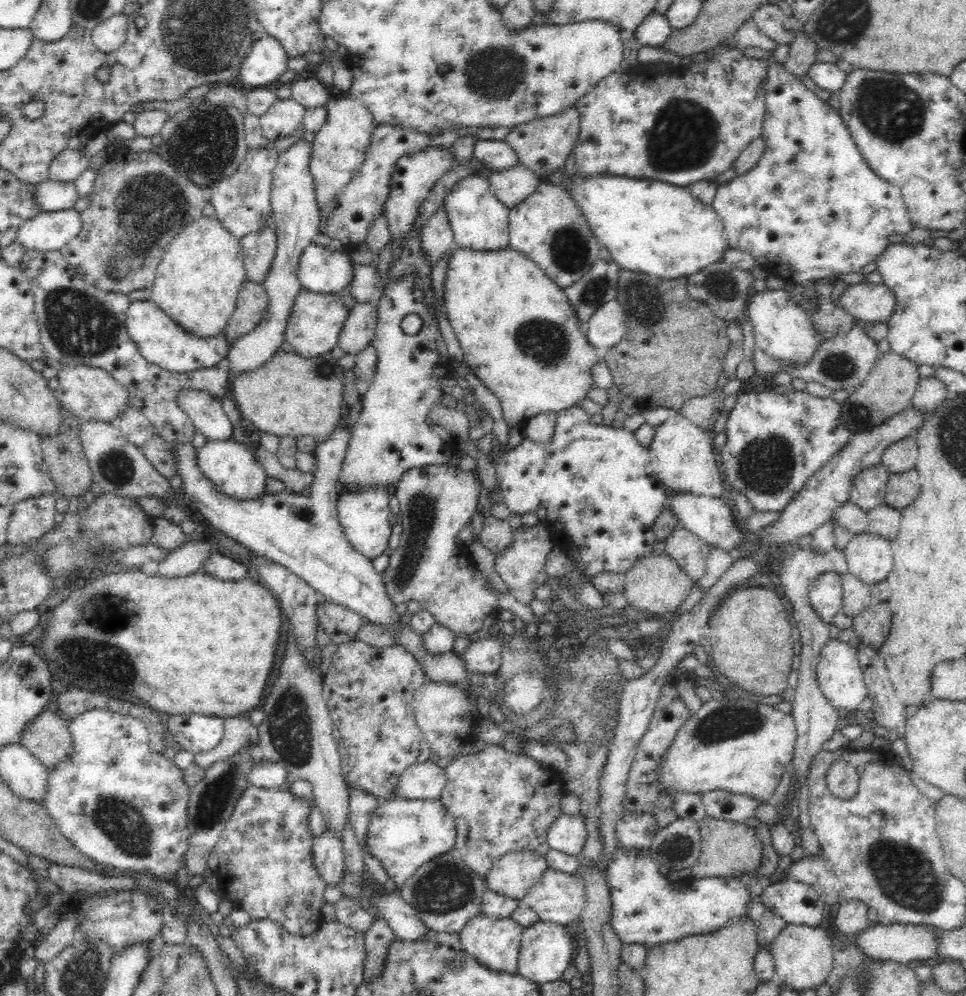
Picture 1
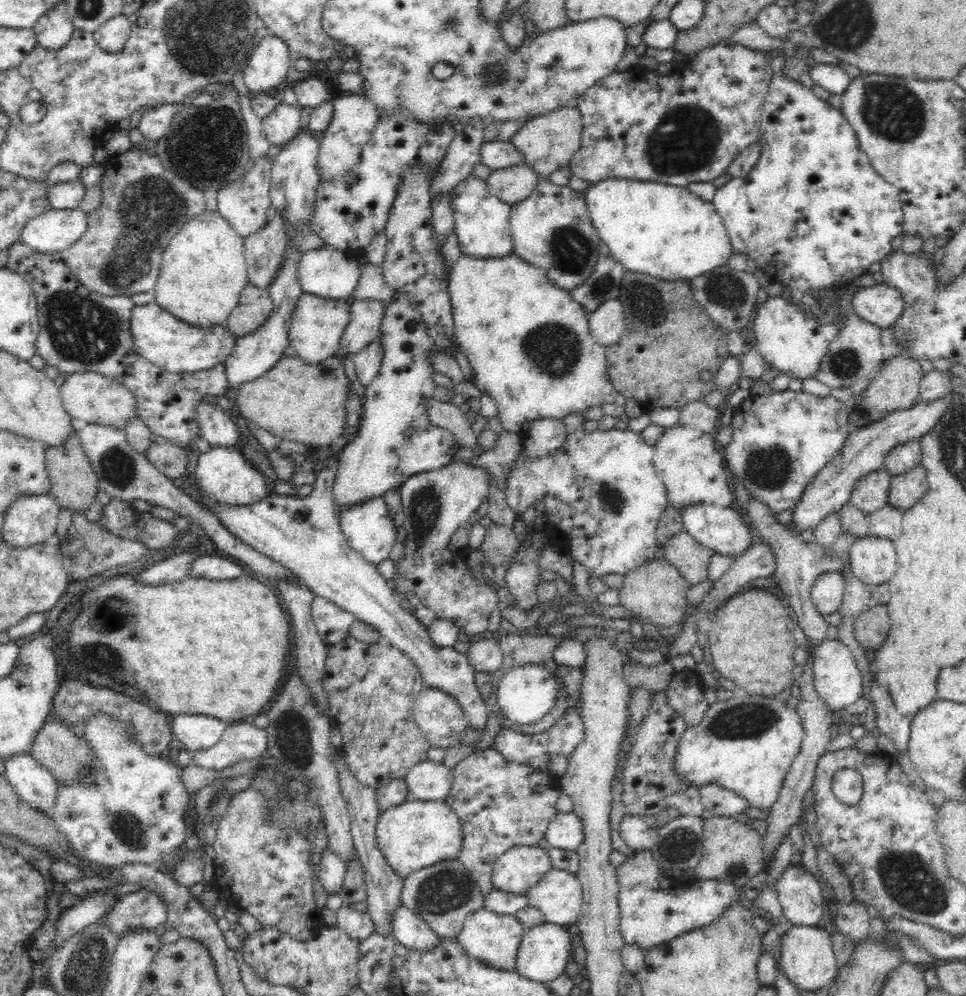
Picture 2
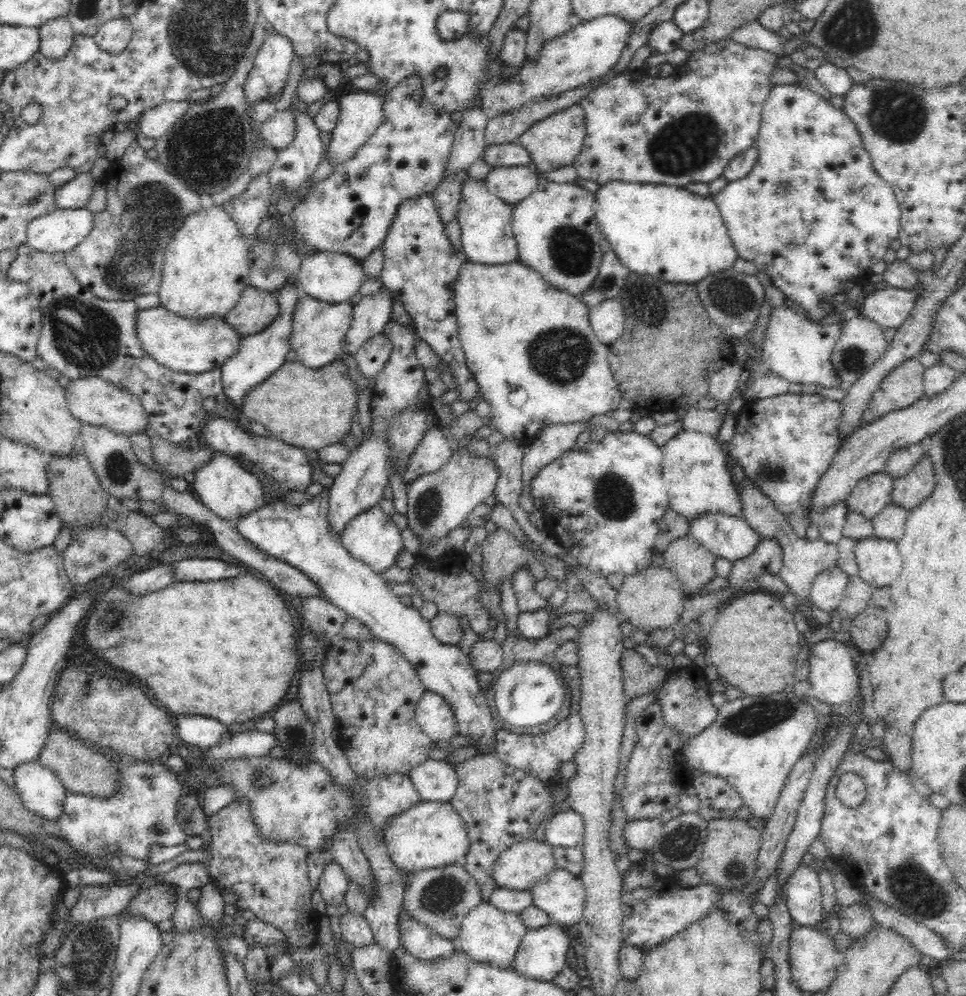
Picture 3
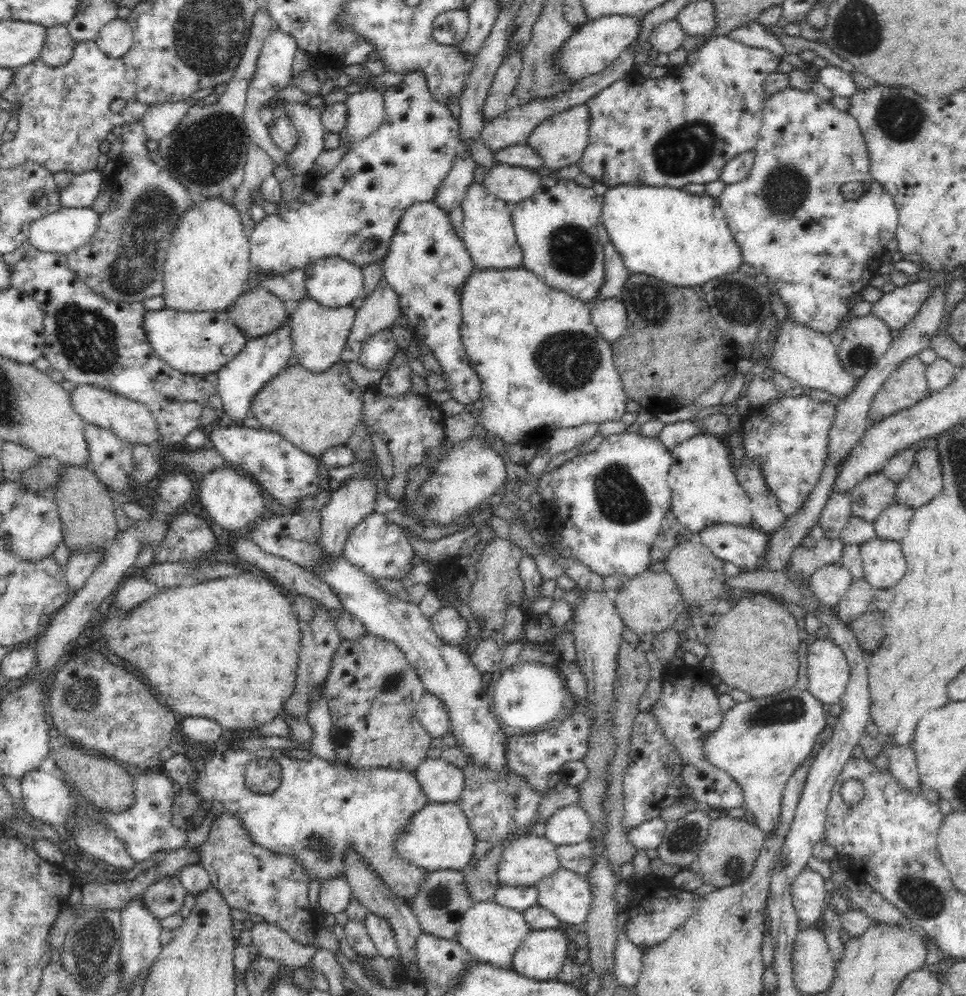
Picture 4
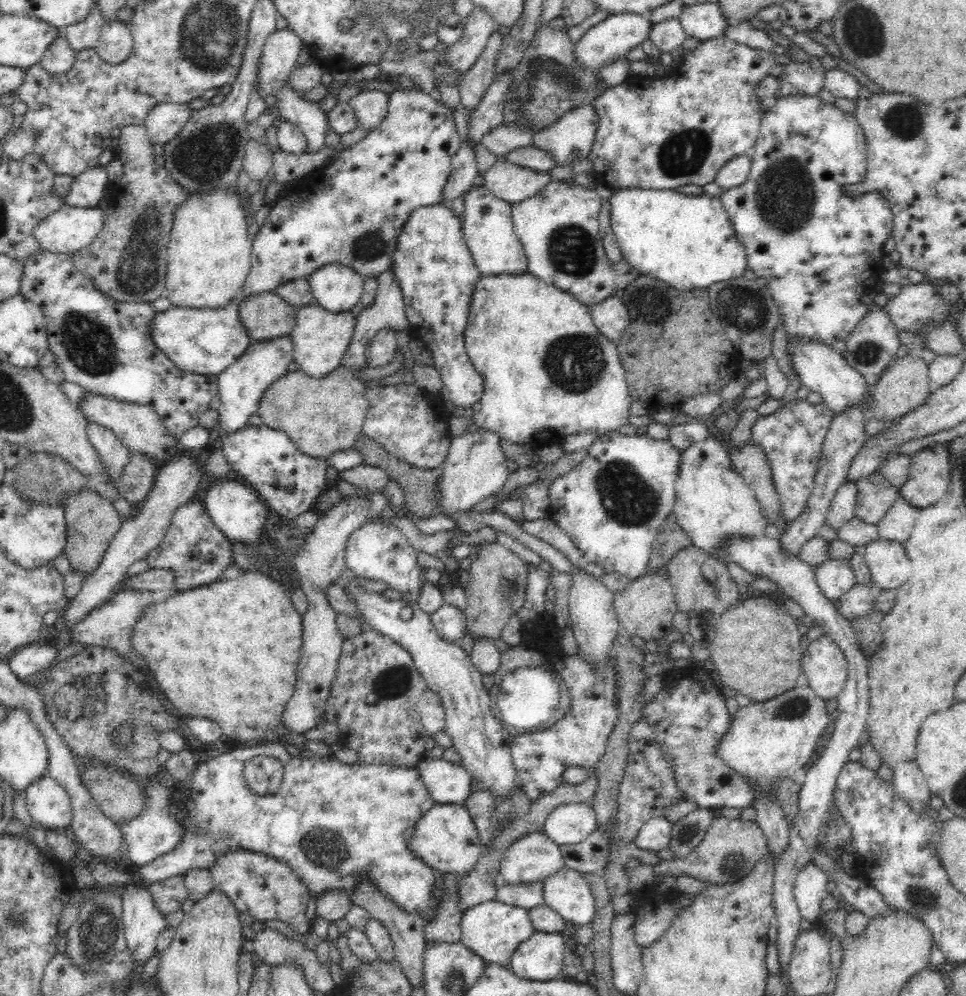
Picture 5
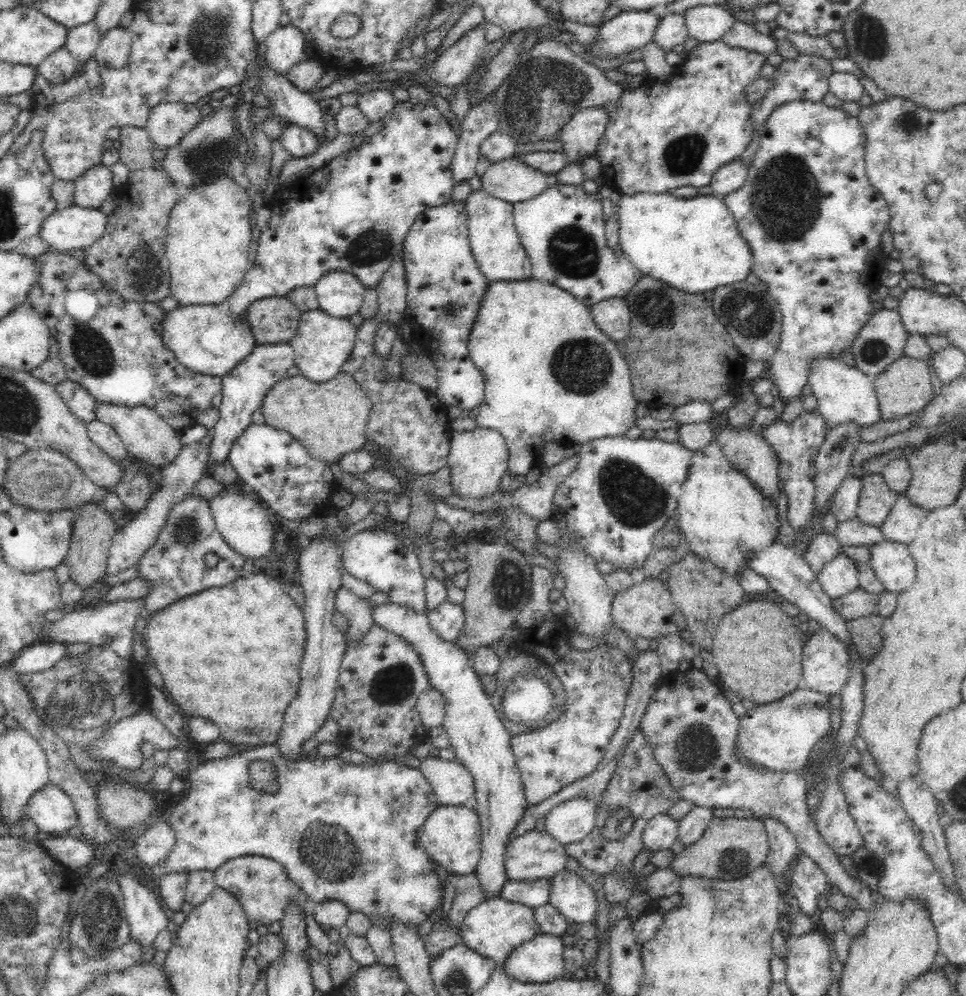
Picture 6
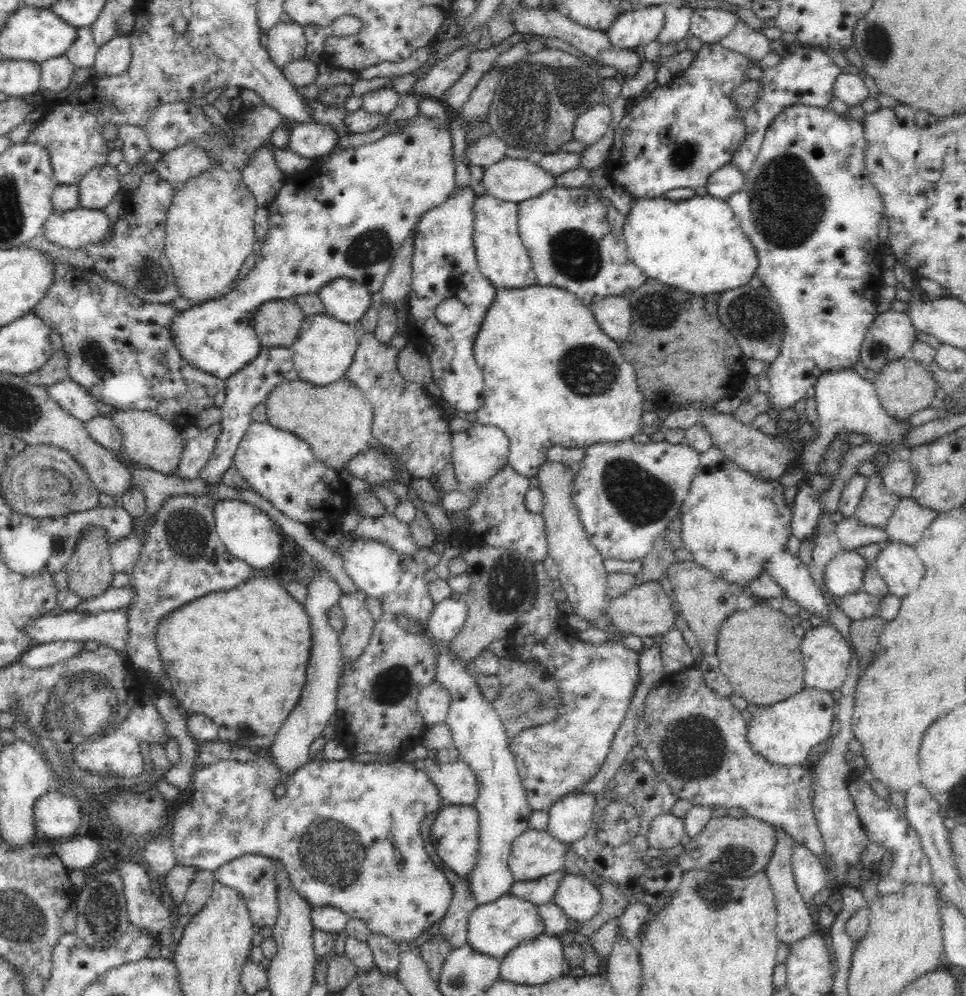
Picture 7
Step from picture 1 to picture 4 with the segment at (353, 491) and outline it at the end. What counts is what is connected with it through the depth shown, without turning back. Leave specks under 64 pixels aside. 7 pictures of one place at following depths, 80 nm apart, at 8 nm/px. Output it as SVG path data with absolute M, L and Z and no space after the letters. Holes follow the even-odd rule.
M376 511L350 530L343 554L354 566L374 579L394 578L403 581L404 574L413 567L410 561L414 552L403 528L389 524L385 514Z

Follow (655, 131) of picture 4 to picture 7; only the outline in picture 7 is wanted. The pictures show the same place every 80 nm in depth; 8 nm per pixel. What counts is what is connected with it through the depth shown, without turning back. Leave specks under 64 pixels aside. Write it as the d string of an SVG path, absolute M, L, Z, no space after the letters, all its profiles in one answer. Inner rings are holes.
M720 42L703 43L689 68L676 74L668 85L657 85L646 95L627 100L626 112L614 129L614 142L603 166L613 184L624 187L632 197L663 196L674 188L706 186L710 175L731 162L734 153L746 140L746 126L739 108L733 102L733 90L748 80L746 71L757 66L756 61L726 49Z

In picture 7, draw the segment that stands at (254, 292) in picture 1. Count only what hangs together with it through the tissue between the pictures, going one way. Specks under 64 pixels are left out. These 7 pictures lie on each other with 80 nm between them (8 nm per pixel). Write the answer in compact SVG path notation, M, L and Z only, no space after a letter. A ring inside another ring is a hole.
M293 299L270 300L254 310L252 325L262 346L289 348L300 334L304 316Z

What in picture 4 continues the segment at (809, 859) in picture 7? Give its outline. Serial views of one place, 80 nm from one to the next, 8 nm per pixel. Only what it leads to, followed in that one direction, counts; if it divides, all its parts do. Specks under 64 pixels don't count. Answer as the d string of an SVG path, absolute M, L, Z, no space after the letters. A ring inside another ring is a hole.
M806 867L790 884L792 905L800 923L808 926L820 920L825 907L824 877Z

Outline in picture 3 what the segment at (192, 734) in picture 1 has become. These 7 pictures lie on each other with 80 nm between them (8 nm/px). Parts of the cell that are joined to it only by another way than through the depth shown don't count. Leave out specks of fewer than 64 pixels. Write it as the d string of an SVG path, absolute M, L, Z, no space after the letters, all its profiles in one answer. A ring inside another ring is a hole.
M200 715L178 716L175 726L183 744L194 752L214 746L224 732L224 724L219 720Z

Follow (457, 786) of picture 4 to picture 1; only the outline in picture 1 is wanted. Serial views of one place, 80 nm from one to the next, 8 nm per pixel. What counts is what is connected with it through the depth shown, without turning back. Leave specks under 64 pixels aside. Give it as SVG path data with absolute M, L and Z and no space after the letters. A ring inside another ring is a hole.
M435 762L408 766L398 778L393 794L410 800L440 798L446 784L444 769Z

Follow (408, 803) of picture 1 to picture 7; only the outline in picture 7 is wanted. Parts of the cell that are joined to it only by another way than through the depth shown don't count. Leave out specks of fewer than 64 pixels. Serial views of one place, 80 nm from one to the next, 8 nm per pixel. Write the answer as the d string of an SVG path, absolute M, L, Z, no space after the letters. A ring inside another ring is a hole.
M443 805L436 814L429 839L443 866L451 868L459 877L467 877L475 867L479 851L479 814L473 805Z

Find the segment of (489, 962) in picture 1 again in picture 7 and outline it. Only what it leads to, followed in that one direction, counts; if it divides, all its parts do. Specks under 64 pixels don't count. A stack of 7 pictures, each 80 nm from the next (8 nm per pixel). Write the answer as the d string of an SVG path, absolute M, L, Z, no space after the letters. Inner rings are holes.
M504 895L474 908L466 926L466 942L479 953L502 960L513 948L524 941L536 938L543 930L544 923L534 903L512 895Z

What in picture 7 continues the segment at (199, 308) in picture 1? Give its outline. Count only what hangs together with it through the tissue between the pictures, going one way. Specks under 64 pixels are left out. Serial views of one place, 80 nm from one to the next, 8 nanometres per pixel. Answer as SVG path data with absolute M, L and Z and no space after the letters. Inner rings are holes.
M212 167L210 170L204 171L198 176L187 180L180 190L175 191L173 202L167 212L167 221L165 226L165 255L168 257L170 266L172 267L172 273L175 277L176 287L178 287L178 296L188 299L189 302L203 303L210 299L217 299L223 294L230 291L234 284L237 282L236 278L239 275L240 269L244 264L244 260L248 258L248 254L253 252L252 246L254 246L254 217L256 209L258 208L257 200L255 196L250 192L250 189L244 184L242 180L241 171L234 169L233 171L226 172L222 167Z

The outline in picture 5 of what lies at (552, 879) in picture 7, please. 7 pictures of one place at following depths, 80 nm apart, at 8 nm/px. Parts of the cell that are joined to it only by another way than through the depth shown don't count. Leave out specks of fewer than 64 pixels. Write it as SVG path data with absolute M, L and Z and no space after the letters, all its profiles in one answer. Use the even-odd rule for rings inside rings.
M542 880L531 883L499 883L495 899L528 910L542 905Z

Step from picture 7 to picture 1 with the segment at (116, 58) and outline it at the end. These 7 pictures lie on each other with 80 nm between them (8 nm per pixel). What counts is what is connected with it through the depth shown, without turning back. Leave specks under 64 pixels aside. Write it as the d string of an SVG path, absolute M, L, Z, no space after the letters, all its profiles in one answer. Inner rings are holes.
M118 14L100 22L91 31L91 40L98 51L111 53L124 45L127 38L127 24L129 18Z

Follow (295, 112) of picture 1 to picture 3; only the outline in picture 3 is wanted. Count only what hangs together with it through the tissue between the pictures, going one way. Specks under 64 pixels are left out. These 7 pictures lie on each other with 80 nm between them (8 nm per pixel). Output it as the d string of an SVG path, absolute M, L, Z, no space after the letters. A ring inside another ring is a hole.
M292 108L277 110L260 124L262 139L276 150L289 147L296 135L296 117Z

